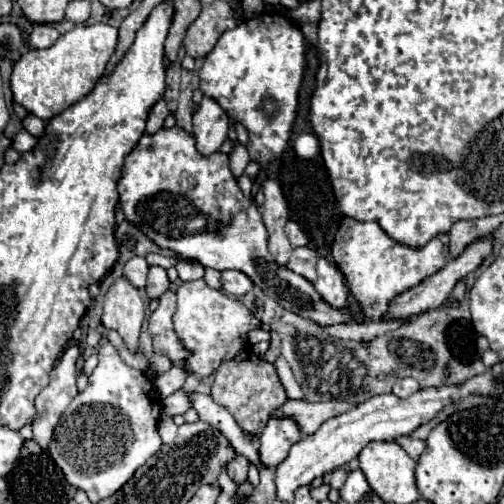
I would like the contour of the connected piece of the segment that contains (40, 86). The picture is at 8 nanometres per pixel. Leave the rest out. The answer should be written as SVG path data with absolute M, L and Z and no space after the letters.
M79 24L73 30L59 36L59 40L45 50L29 50L13 66L11 92L13 100L21 104L29 114L49 122L63 110L83 100L97 80L103 76L105 66L117 46L117 28L109 24Z

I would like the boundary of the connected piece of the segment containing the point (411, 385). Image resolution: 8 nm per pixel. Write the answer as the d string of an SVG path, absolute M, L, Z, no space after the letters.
M403 378L393 386L393 394L399 398L409 398L411 394L415 394L419 390L419 382L415 378Z

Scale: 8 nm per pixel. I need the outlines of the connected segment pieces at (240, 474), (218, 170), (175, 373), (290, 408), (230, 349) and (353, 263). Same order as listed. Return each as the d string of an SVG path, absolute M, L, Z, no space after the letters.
M235 456L227 466L227 472L235 484L243 484L247 480L247 470L249 470L249 460L245 456Z
M169 128L153 136L143 134L137 148L125 160L117 190L127 220L151 236L161 248L171 248L179 258L197 260L215 270L239 270L279 306L319 326L353 322L349 306L333 308L307 278L275 262L267 250L267 230L257 204L239 190L229 170L227 154L215 152L209 158L201 156L193 136L185 130Z
M171 364L169 372L161 378L155 378L153 384L155 384L155 390L157 390L157 396L163 400L167 396L171 396L173 392L181 390L183 388L183 382L187 380L187 372L179 366L179 364Z
M287 400L287 404L283 404L283 408L279 408L279 412L275 412L275 416L295 416L303 436L307 436L307 434L317 432L319 426L323 422L327 422L329 418L349 412L351 408L355 408L355 404L345 402L345 400L329 400L329 402Z
M203 280L183 282L181 288L177 288L177 310L173 314L173 324L183 350L189 352L185 368L199 380L211 376L225 360L237 358L247 346L247 334L261 328L261 320L255 316L253 308L225 296L221 290L209 288Z
M343 218L335 234L331 254L333 254L333 262L337 264L337 268L347 280L349 292L357 298L357 302L361 304L369 320L377 320L379 316L383 316L391 298L417 286L419 282L433 276L447 264L443 244L437 238L433 238L423 248L413 250L401 244L395 244L395 240L391 240L383 232L383 228L379 228L379 224L357 222L351 218Z

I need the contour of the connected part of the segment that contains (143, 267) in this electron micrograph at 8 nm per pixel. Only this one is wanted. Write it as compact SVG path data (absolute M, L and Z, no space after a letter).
M135 256L125 264L125 272L123 274L127 276L127 280L131 280L131 284L135 284L135 288L145 288L147 270L149 270L149 266L147 266L145 258Z

